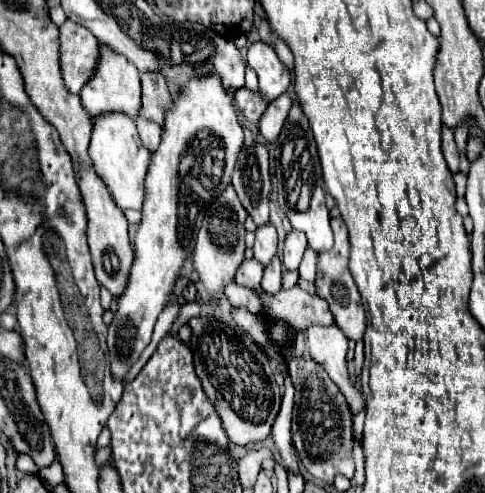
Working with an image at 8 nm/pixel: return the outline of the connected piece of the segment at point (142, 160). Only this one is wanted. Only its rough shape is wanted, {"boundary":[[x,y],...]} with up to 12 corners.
{"boundary":[[120,113],[94,123],[88,155],[112,201],[142,211],[150,151]]}

